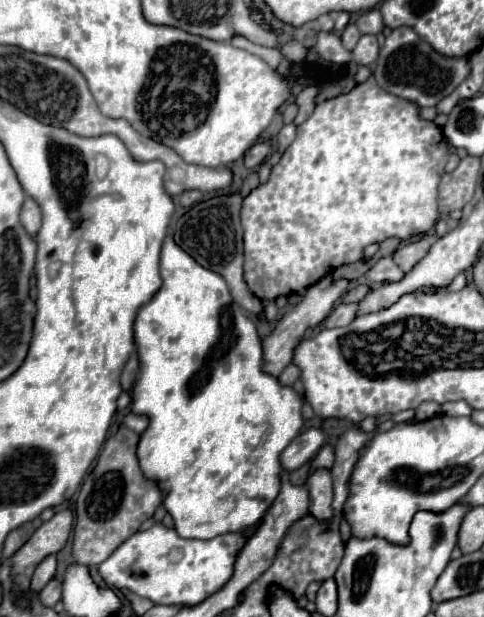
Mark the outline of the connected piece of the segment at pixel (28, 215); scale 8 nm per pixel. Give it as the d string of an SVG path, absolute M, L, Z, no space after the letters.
M27 197L25 203L23 203L21 223L23 223L25 231L27 231L31 237L35 237L37 231L39 231L39 227L41 227L41 209L39 209L39 205L37 205L31 197Z

